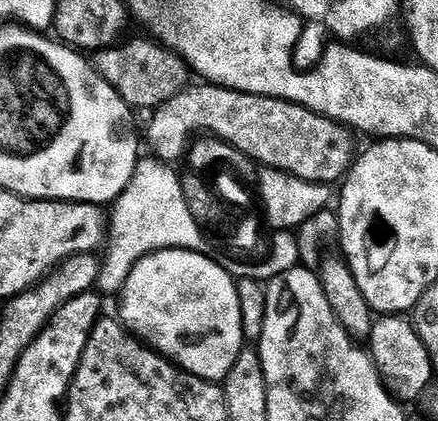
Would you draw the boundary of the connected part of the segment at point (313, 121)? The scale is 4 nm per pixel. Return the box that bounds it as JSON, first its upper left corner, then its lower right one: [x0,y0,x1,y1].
[149,85,355,185]

